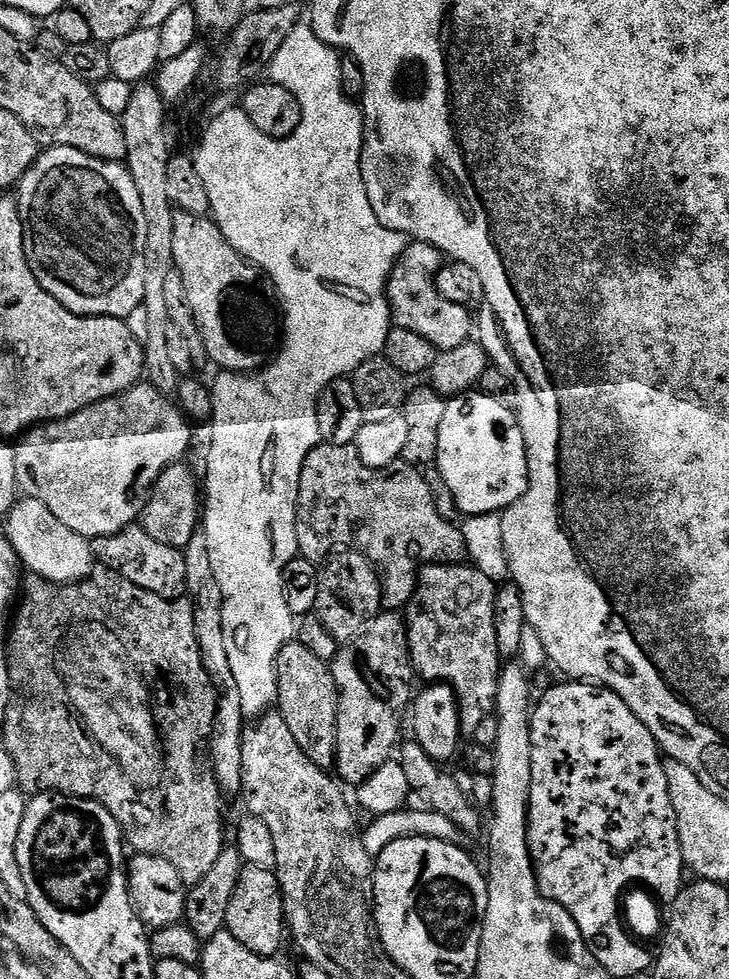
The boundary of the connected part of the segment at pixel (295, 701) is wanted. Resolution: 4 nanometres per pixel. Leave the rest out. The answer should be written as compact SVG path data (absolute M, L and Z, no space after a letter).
M293 642L282 646L276 663L278 682L278 714L290 726L294 742L302 746L302 754L314 762L314 766L325 770L336 763L338 746L338 702L340 695L332 677L331 667L322 659L310 654L306 646Z

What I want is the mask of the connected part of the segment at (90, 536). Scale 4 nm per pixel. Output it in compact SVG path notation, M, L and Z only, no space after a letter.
M138 383L122 394L99 400L97 404L91 404L88 408L83 408L82 411L67 416L65 420L49 420L47 424L41 424L25 432L19 443L15 445L19 491L27 499L42 502L42 506L46 506L46 510L50 510L50 514L54 514L54 518L58 518L58 522L62 522L62 526L70 526L70 530L74 530L74 534L85 537L89 541L96 540L100 536L113 536L121 532L123 528L133 527L141 519L144 507L148 504L151 490L156 485L156 480L170 465L185 459L184 455L187 454L188 447L192 444L191 427L193 428L193 425L188 417L169 397L162 395L152 384Z

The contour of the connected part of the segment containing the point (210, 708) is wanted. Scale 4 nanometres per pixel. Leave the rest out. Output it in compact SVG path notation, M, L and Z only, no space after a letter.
M103 566L97 567L87 580L81 580L79 584L55 584L49 580L44 580L40 576L31 574L25 575L22 580L22 599L19 601L18 609L20 613L14 616L14 623L10 628L8 637L8 673L10 674L10 682L12 683L12 700L8 703L6 710L6 718L2 721L4 735L2 741L9 750L10 758L16 767L16 784L19 785L25 793L39 794L42 792L61 792L64 796L77 796L83 800L97 800L99 804L106 810L110 810L110 814L114 814L114 818L118 822L118 826L124 832L125 841L129 845L136 847L137 853L146 856L157 856L158 858L166 858L166 862L170 862L170 866L174 866L174 870L178 870L178 874L182 878L182 882L186 886L191 886L202 882L202 878L206 878L206 874L210 874L210 870L214 866L214 862L218 862L218 858L224 853L226 841L224 841L224 803L225 797L222 795L216 777L211 771L200 769L200 743L207 741L212 734L212 727L216 721L216 707L218 706L218 693L214 682L210 682L210 674L206 674L206 666L202 662L202 650L198 646L198 630L194 624L194 606L191 599L181 598L179 600L167 600L158 594L150 594L150 590L142 590L142 586L134 586L134 582L130 582L126 578L122 578L117 572Z

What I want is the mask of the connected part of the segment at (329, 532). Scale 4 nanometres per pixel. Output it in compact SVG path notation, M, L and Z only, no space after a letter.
M320 443L320 445L308 455L306 462L302 466L300 493L298 494L298 502L296 503L296 546L299 555L303 557L303 559L313 562L324 562L337 550L358 551L376 567L376 573L380 576L380 594L383 607L388 610L407 609L408 603L412 600L412 595L416 593L421 568L426 568L431 564L462 564L465 563L468 555L463 531L461 531L457 525L455 528L450 521L444 520L443 514L440 513L439 506L436 505L436 496L432 493L432 488L428 485L427 478L420 472L423 471L421 471L419 467L403 462L391 464L388 468L371 468L370 466L366 466L366 462L362 462L362 458L358 454L355 444L334 446L333 444Z

